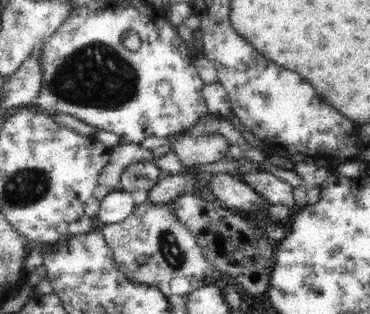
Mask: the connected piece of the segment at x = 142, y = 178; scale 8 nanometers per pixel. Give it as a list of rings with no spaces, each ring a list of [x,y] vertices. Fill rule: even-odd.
[[[142,161],[128,165],[121,173],[118,189],[133,193],[139,189],[149,191],[163,175],[161,168],[153,161]]]

